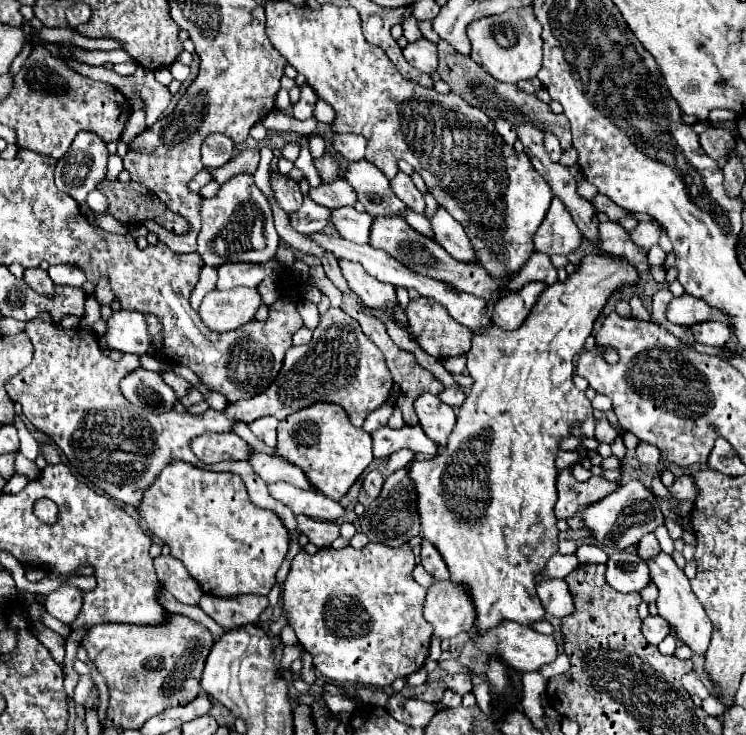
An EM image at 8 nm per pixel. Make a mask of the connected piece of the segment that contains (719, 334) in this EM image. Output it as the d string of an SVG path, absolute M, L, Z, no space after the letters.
M704 321L692 325L692 333L698 343L702 345L712 345L712 347L724 347L724 343L730 337L728 325L722 321Z

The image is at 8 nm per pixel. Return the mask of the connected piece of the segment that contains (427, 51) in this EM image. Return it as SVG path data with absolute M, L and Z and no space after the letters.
M418 39L414 43L408 43L408 47L402 51L404 59L420 69L422 73L434 73L438 67L438 53L436 53L436 45L428 39Z

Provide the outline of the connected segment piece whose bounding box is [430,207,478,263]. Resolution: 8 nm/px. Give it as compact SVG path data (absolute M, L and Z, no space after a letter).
M442 207L436 211L436 215L430 219L432 223L432 231L434 231L434 241L438 245L442 245L456 261L462 263L476 263L476 251L466 235L466 231L462 229L462 225L452 219L452 215L448 211L444 211Z

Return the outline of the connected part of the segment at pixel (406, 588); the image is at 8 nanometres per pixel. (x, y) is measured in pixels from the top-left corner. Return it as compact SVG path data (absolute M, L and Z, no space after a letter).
M368 543L364 549L318 549L314 555L300 551L282 587L282 613L298 635L300 647L314 659L314 667L342 685L392 685L398 677L422 669L428 657L432 625L422 617L426 589L414 581L414 553L410 545L388 547Z

